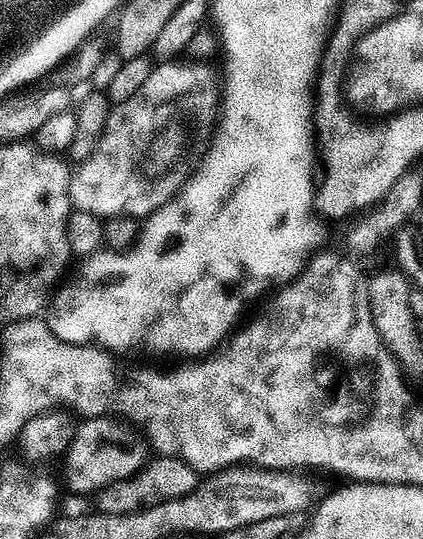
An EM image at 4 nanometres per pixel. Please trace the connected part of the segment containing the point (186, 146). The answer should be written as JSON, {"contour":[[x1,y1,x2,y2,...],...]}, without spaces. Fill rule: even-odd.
{"contour":[[193,61,159,62,157,65,151,66,150,72,148,73,148,81,144,81,144,85,140,85,140,89,137,93,132,93,132,97,128,97,128,101,115,103,111,106,110,116,104,125,104,133,98,138,96,149,92,149,92,153,89,157,81,160,81,162,73,168,70,177,70,202,73,210,92,213,99,217,132,215,135,219,142,221,150,216,156,209,160,209,165,205,165,203,181,189,183,183,190,178,196,166,196,160,203,154,204,148,207,146,208,140,211,138,216,126,216,112,220,107,220,83,216,75,214,79,213,73,209,71,210,69,211,68,205,64]]}

